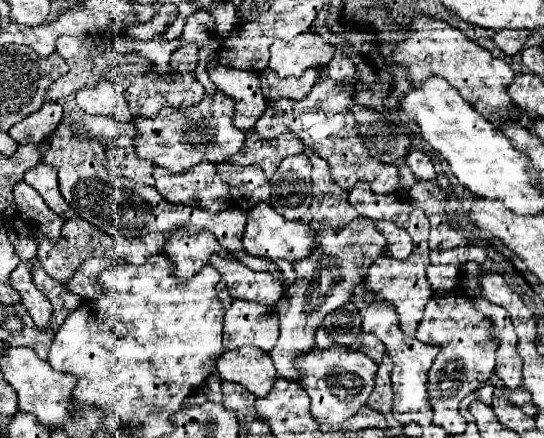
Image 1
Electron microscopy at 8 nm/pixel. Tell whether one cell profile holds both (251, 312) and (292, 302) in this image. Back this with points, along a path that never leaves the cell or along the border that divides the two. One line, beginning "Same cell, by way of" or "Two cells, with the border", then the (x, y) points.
Two cells, with the border (269, 354), (274, 349), (274, 346), (276, 346), (277, 339), (279, 338), (279, 316), (275, 305)

